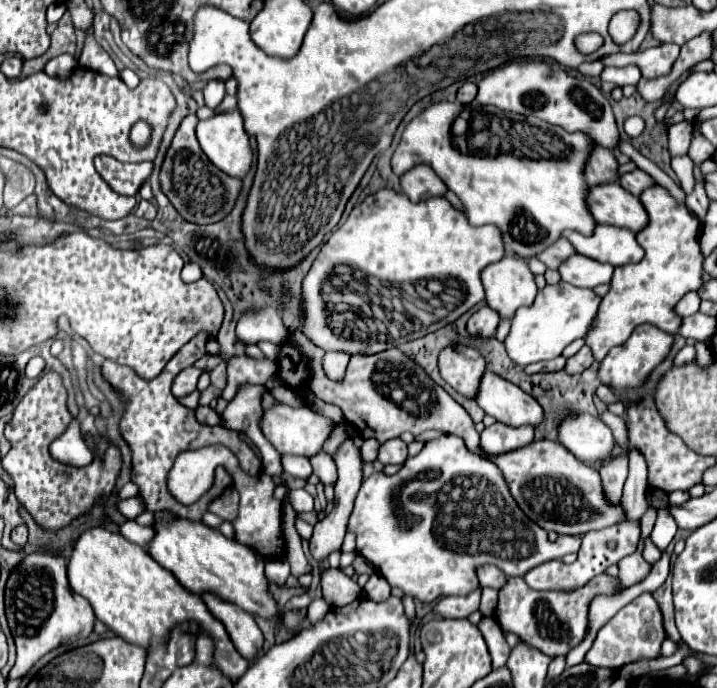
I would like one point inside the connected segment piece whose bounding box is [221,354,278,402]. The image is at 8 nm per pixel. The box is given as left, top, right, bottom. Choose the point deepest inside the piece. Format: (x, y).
(242, 369)

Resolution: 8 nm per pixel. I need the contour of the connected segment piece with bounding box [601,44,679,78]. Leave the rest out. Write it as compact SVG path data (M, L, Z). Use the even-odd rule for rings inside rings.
M661 44L661 46L649 48L649 50L643 50L643 52L637 52L637 54L611 54L611 56L601 58L601 62L605 66L611 66L611 64L623 64L623 66L637 64L645 78L657 78L657 76L669 74L669 70L671 70L673 62L677 60L677 56L679 56L679 46Z

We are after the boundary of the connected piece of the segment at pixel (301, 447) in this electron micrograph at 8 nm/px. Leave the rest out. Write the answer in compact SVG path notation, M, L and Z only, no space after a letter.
M279 402L279 404L275 404L275 406L271 406L269 410L263 412L259 426L261 426L263 436L275 446L275 450L279 454L293 454L293 456L311 458L313 454L317 454L321 450L323 442L331 434L333 422L329 418L309 410L307 406L305 408L293 408L293 406Z

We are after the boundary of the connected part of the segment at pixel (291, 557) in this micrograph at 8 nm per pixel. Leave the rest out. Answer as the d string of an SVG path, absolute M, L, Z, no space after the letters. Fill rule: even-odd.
M285 498L285 504L283 504L283 532L285 532L285 540L287 540L287 560L291 564L291 574L297 578L301 574L309 574L311 568L307 564L305 552L301 548L301 538L299 538L293 522L295 522L295 512Z

